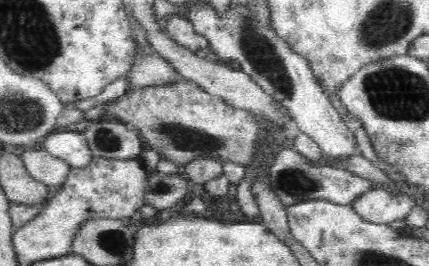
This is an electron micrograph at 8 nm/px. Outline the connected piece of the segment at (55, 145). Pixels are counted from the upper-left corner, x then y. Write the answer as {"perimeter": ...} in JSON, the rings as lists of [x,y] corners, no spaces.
{"perimeter":[[[55,130],[51,132],[48,136],[44,137],[42,148],[53,155],[53,157],[66,161],[72,168],[85,167],[94,158],[84,134],[75,131]]]}

